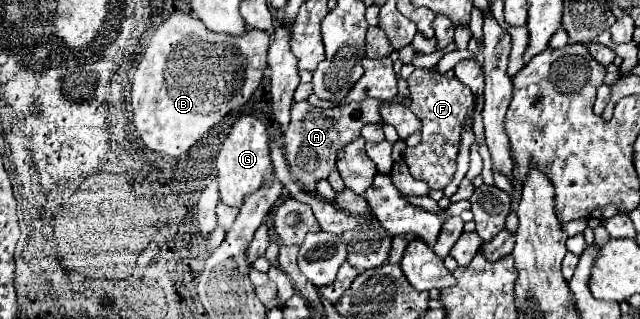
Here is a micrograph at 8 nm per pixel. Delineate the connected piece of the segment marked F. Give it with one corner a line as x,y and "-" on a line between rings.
416,68
408,78
408,90
412,96
410,108
422,120
422,142
406,150
404,162
416,180
424,180
432,190
444,190
456,172
456,156
460,148
460,130
464,118
474,112
474,96
466,84
462,84
450,70
446,74
432,68

